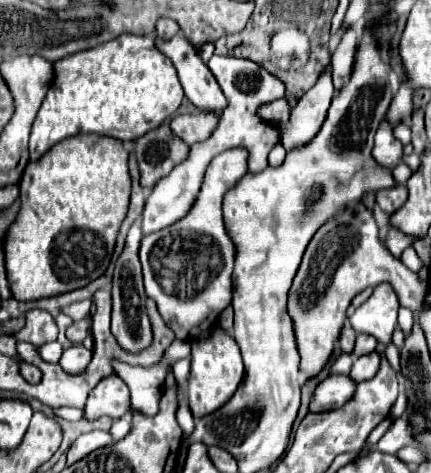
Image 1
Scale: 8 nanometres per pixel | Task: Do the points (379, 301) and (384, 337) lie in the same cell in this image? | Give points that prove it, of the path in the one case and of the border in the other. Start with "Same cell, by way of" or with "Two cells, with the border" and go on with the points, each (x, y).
Same cell, by way of (380, 319)

